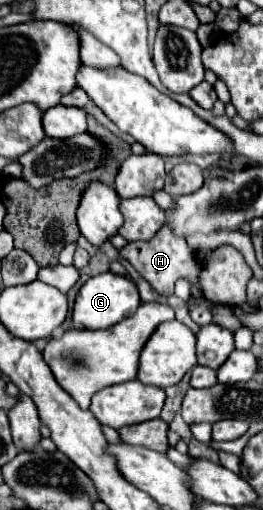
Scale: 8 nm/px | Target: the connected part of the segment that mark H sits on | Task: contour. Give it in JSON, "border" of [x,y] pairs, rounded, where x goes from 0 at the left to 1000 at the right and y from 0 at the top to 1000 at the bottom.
{"border":[[[616,445],[608,457],[593,457],[593,465],[570,469],[570,473],[510,473],[510,476],[487,476],[456,496],[464,496],[464,504],[471,504],[608,578],[654,578],[662,555],[669,555],[677,547],[715,547],[722,559],[730,559],[730,582],[776,586],[768,567],[760,567],[760,555],[753,555],[753,539],[760,539],[760,512],[753,512],[753,500],[738,504],[738,496],[715,488],[707,469],[662,461],[646,445]]]}

